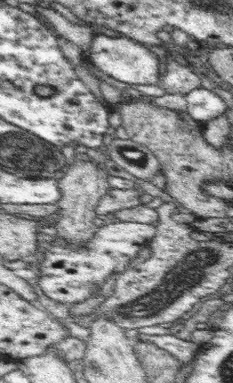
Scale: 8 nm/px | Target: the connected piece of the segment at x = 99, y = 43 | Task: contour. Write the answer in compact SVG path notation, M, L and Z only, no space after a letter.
M98 34L92 40L90 52L86 52L84 58L104 74L108 74L108 76L120 80L120 82L126 82L126 84L157 84L160 80L159 57L152 50L149 50L146 45L128 37Z

